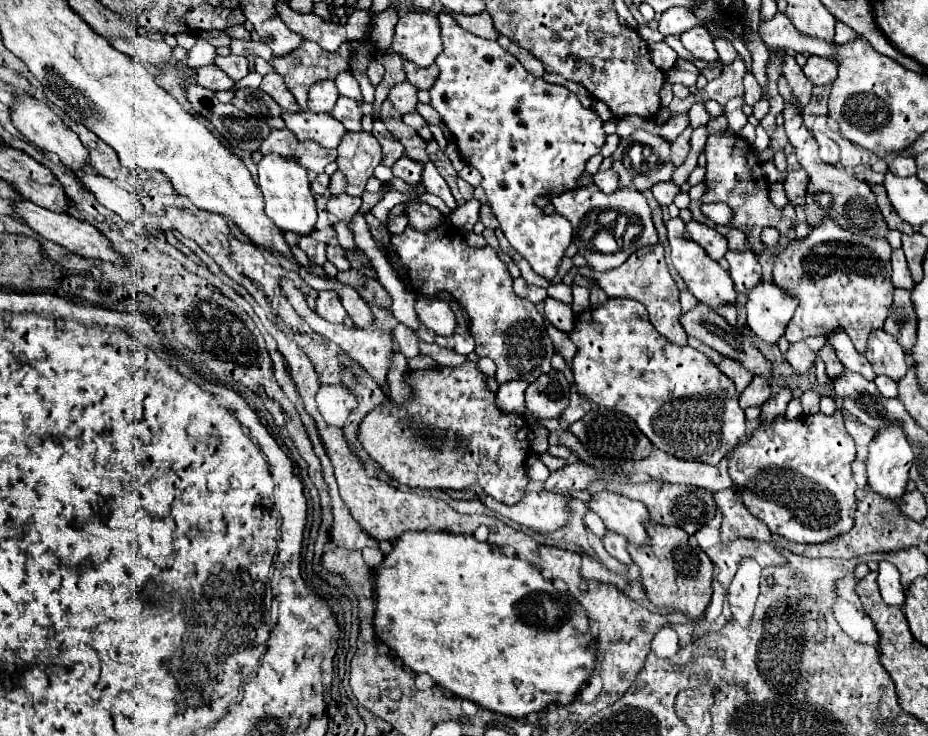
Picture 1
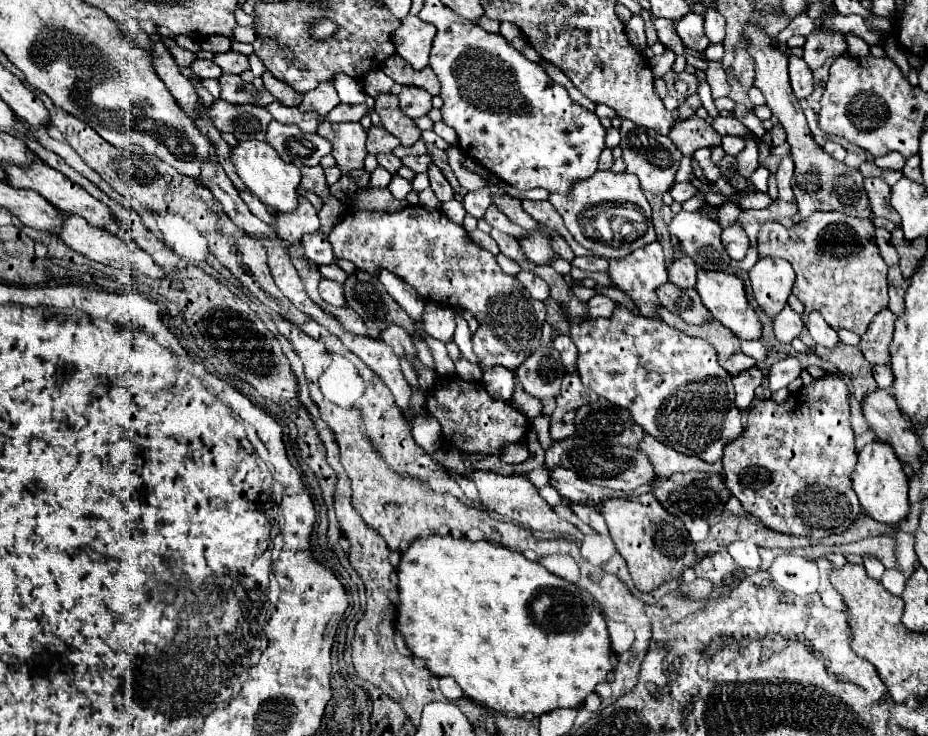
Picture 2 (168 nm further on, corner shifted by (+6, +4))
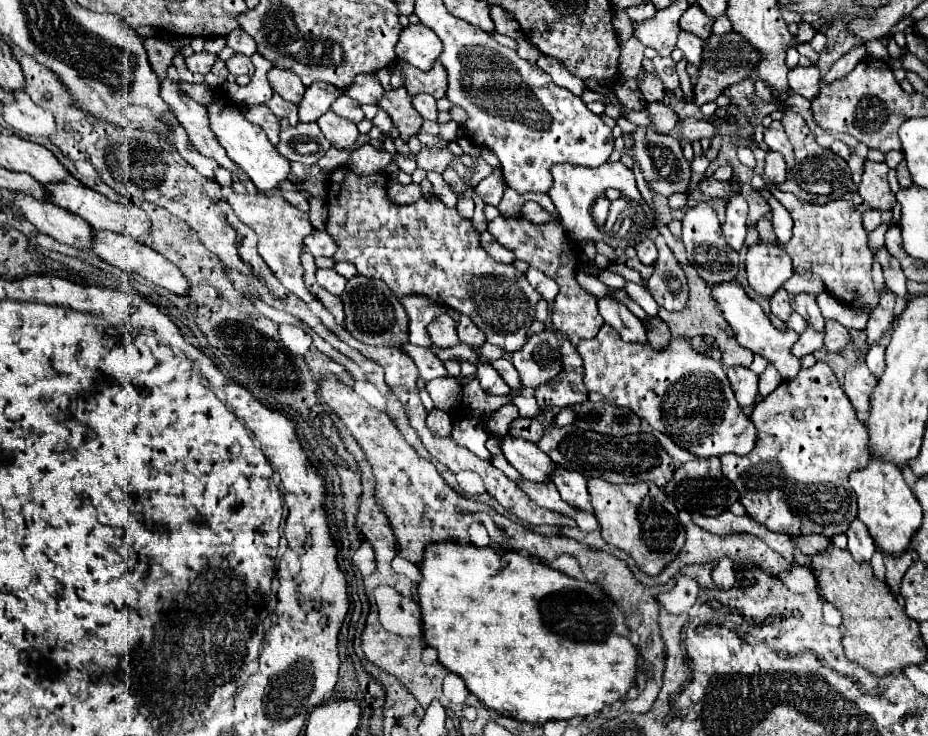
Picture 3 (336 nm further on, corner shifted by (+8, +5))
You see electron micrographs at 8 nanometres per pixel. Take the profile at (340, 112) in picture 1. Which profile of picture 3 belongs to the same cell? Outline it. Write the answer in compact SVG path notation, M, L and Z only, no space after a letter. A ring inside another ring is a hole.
M340 95L336 99L336 103L332 103L332 111L336 115L340 115L340 117L346 117L346 119L354 121L354 123L360 123L364 119L364 113L362 113L360 105L348 95Z

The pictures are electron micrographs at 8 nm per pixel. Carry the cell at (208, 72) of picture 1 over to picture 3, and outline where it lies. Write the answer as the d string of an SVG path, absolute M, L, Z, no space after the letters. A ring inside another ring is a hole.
M200 51L200 53L194 53L192 57L186 59L186 69L192 71L192 73L206 75L212 69L214 61L216 61L216 55L212 55L208 51Z

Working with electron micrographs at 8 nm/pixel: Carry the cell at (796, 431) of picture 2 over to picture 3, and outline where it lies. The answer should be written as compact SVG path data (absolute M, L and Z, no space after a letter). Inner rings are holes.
M820 361L810 369L802 367L800 373L794 379L782 381L776 391L772 391L768 397L764 397L760 403L756 403L756 407L752 409L750 419L756 427L756 445L754 445L754 449L748 455L722 455L720 457L724 477L728 481L732 481L736 485L736 489L740 491L740 503L746 507L746 513L752 515L758 523L764 523L770 531L786 533L786 535L794 535L794 537L812 535L812 533L832 537L836 533L846 533L848 525L856 519L856 495L854 495L854 491L848 483L848 475L850 475L850 471L868 465L868 461L870 461L870 443L868 443L868 429L856 419L856 411L854 411L850 399L844 395L844 389L840 387L840 381L836 379L834 371L826 363L820 363Z

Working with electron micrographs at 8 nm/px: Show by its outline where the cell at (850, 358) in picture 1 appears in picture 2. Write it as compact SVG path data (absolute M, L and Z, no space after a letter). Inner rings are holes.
M812 312L808 316L806 328L810 330L810 336L814 338L814 342L820 344L820 346L834 348L838 344L838 340L840 340L838 334L836 334L836 330L830 324L826 324L826 320L822 318L822 314L818 314L818 312Z

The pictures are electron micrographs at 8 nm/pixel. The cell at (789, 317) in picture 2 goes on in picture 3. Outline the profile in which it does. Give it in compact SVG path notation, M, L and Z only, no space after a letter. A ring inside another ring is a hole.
M780 289L772 299L770 299L770 309L772 313L782 319L782 321L788 321L788 317L792 315L792 305L790 305L790 297L786 293L786 289Z

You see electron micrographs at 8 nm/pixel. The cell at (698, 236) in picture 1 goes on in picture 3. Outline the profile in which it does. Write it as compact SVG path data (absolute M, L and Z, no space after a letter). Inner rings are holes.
M698 203L692 209L688 209L682 217L682 241L688 253L688 261L692 267L696 267L698 275L710 283L722 283L722 281L732 281L738 273L738 253L728 247L728 243L724 241L722 229L720 229L720 221L714 213L714 209L708 203Z

